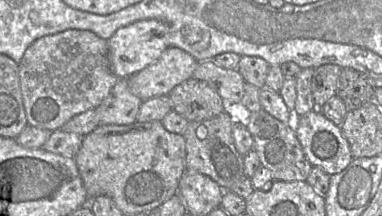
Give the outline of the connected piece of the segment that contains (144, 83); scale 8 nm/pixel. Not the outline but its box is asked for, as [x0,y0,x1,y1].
[128,46,198,101]

